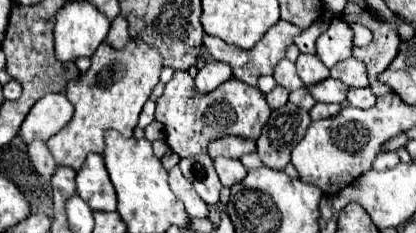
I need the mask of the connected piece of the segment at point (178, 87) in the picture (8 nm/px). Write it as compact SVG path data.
M174 72L166 84L164 94L156 102L156 120L166 128L166 142L180 158L198 156L206 152L206 144L218 136L242 136L252 142L258 140L264 122L270 116L264 94L236 78L220 84L216 90L202 94L194 90L194 80L188 72Z

